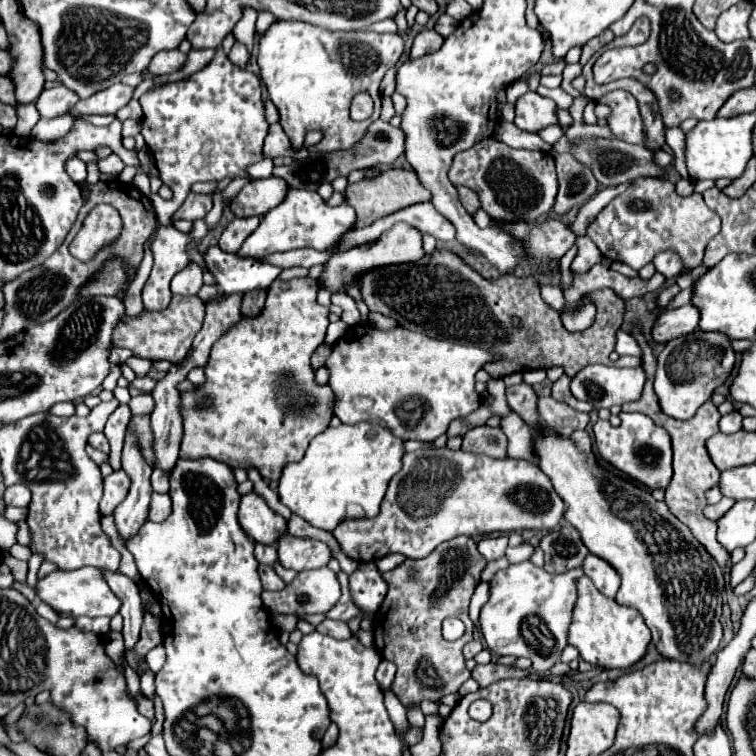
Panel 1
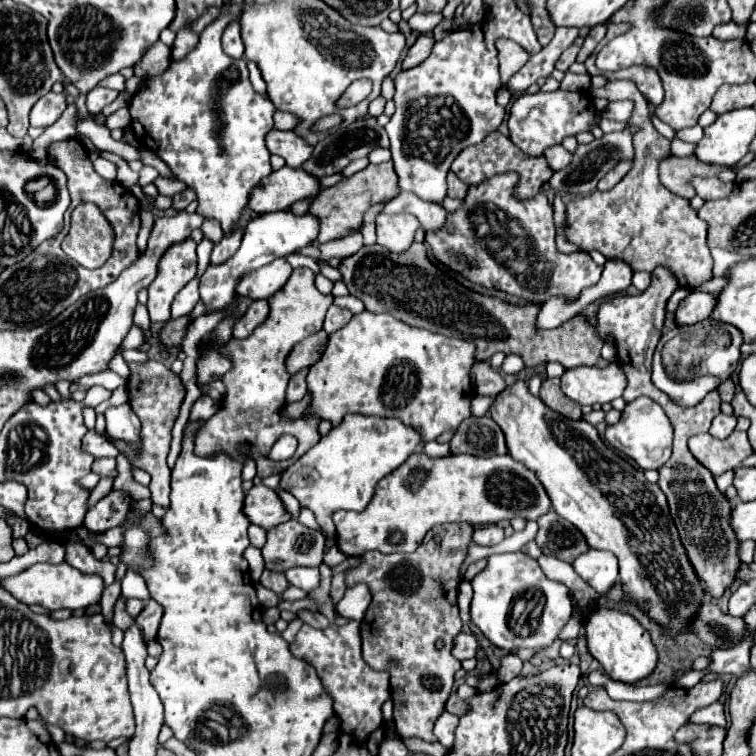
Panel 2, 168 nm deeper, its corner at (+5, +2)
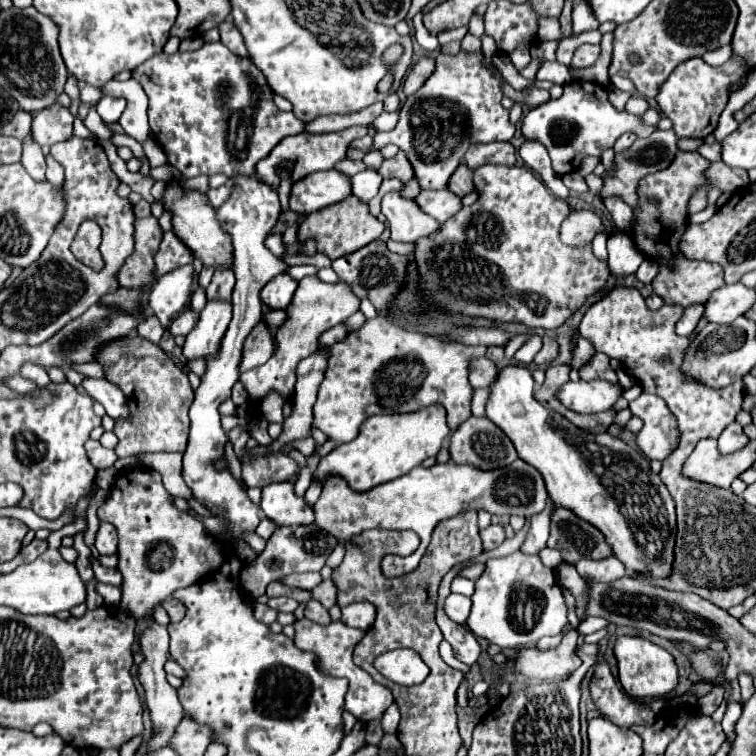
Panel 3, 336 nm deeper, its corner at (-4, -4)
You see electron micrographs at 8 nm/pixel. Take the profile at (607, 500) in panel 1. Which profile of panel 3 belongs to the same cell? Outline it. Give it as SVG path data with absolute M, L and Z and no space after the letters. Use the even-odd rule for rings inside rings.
M507 366L499 372L497 382L491 386L491 396L487 402L487 418L495 422L513 442L519 458L533 468L537 468L545 480L547 492L557 508L567 508L575 516L591 522L611 546L613 554L625 564L627 572L647 574L651 578L667 578L673 566L673 548L675 548L675 502L661 482L659 474L655 474L649 466L649 460L635 448L627 446L613 434L591 434L567 418L557 414L551 408L545 408L533 394L535 382L531 372L525 366Z

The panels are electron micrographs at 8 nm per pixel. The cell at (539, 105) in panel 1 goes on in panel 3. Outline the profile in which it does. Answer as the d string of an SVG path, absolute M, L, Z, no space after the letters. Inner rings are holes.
M571 82L565 86L565 92L557 100L549 100L541 106L535 106L523 116L521 132L525 138L535 138L547 148L553 170L557 174L567 174L579 168L581 158L587 154L601 156L601 152L615 144L623 132L635 132L637 138L647 138L655 126L645 126L637 116L627 112L617 112L607 100L607 90L593 82Z

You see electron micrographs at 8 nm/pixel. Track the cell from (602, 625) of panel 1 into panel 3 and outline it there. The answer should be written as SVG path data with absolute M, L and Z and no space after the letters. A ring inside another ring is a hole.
M619 636L613 654L617 658L619 682L627 694L633 696L665 696L677 686L677 666L673 656L641 636Z

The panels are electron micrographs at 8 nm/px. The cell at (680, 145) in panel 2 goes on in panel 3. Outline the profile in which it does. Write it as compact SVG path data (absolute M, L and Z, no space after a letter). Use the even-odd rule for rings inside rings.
M715 142L715 144L701 144L701 148L699 148L697 152L699 152L703 158L707 158L709 162L721 158L721 146L719 146L719 142Z

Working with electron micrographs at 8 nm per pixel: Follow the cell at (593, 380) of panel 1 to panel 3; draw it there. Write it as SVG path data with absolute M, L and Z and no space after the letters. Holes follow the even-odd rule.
M601 378L577 382L569 380L559 392L559 400L579 414L597 414L611 410L621 394L623 386L619 382L613 384Z

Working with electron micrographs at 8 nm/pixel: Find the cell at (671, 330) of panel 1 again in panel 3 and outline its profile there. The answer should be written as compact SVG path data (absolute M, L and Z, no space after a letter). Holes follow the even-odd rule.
M731 284L715 290L707 300L703 318L715 324L729 324L737 316L745 314L755 302L755 290L745 288L743 284Z

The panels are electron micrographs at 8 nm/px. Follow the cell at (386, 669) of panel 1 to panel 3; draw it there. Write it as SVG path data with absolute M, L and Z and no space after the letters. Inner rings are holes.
M393 703L383 714L381 725L385 733L395 734L401 715L397 704Z

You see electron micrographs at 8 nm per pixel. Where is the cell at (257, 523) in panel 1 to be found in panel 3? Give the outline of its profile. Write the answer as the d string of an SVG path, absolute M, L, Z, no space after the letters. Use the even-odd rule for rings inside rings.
M291 482L265 486L259 506L263 514L277 526L295 526L313 522L313 510L305 504L303 498L295 496Z

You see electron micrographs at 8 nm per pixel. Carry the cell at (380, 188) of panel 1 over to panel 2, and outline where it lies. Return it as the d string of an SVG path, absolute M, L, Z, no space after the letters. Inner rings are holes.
M392 160L382 162L382 164L368 164L364 170L352 174L350 178L344 178L342 182L324 188L318 192L308 208L308 214L316 216L320 222L320 234L318 242L328 242L336 238L344 238L360 228L360 218L362 214L376 202L380 200L390 200L398 194L398 176L394 172Z

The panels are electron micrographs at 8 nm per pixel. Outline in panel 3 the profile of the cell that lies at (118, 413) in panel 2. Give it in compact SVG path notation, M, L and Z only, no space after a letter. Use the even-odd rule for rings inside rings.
M85 378L83 380L83 388L87 390L87 394L101 402L107 416L111 416L113 420L119 418L131 418L131 410L127 406L127 398L123 398L123 392L111 384L109 380L97 380L97 378Z

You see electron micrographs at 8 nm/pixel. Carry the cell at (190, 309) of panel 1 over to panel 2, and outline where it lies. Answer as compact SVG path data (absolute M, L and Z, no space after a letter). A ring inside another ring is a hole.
M188 316L182 318L182 320L170 320L166 322L162 334L160 334L160 340L166 348L172 348L172 346L180 346L184 334L186 334L186 328L190 326L190 320Z

